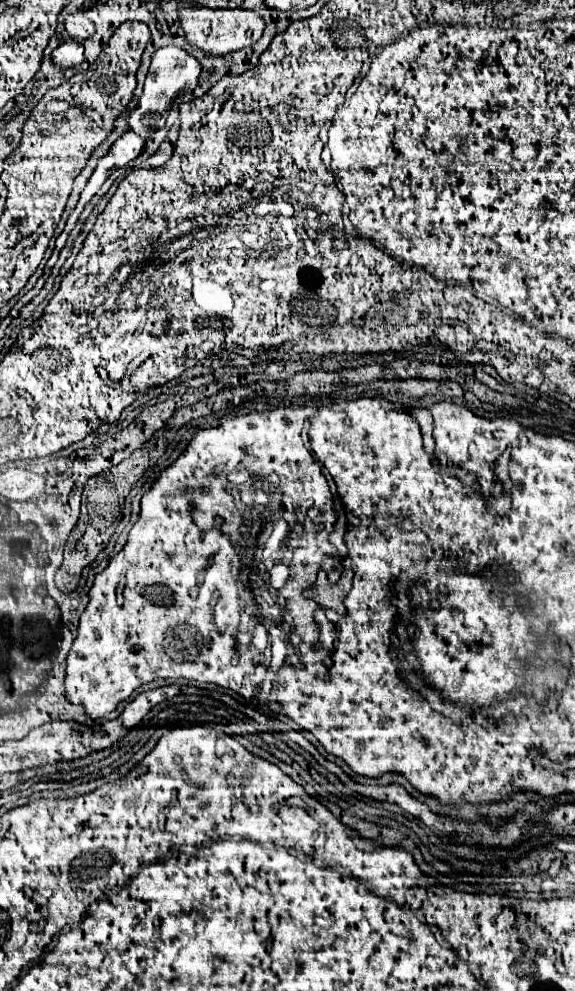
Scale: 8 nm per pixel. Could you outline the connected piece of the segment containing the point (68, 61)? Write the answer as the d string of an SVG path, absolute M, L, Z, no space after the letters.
M62 40L58 48L52 50L52 64L56 68L72 68L80 66L84 62L84 46L76 40Z

